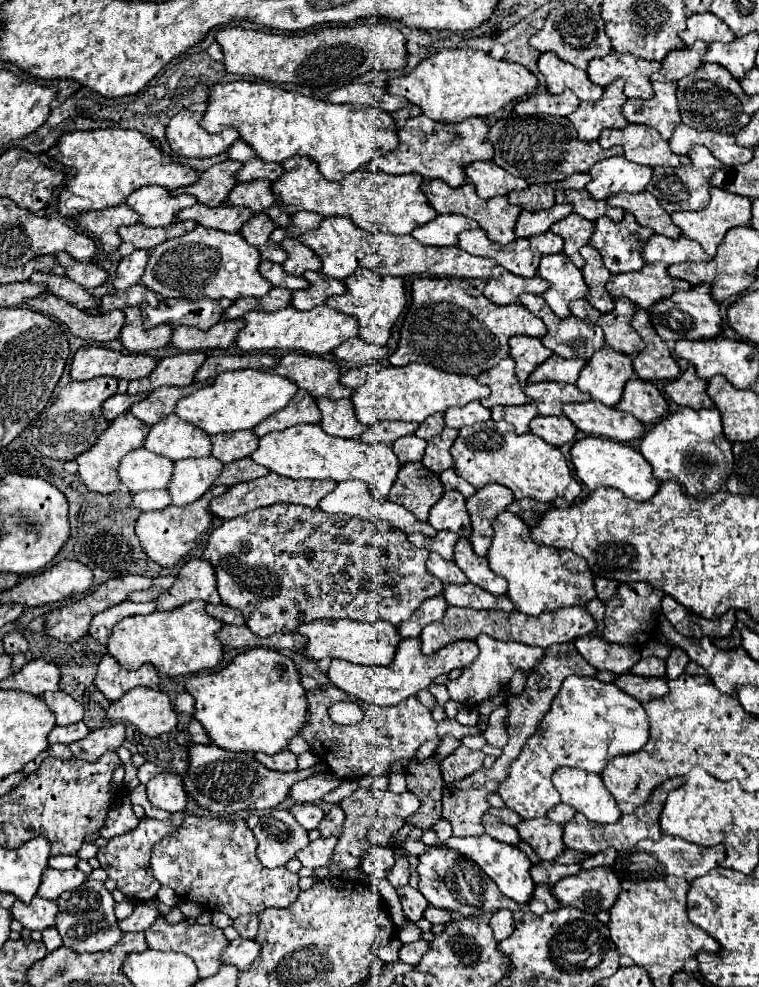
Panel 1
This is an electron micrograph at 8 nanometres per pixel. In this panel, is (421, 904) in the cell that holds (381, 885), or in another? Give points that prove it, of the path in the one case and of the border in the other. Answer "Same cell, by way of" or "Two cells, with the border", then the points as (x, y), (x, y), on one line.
Two cells, with the border (397, 889), (397, 893), (400, 897), (400, 902), (405, 917)

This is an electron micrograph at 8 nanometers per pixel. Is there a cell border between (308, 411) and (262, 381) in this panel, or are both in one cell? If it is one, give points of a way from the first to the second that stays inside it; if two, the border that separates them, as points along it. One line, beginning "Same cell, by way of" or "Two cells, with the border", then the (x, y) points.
Two cells, with the border (254, 429), (266, 418), (273, 416), (280, 410), (286, 409), (286, 406), (292, 402), (299, 389)

